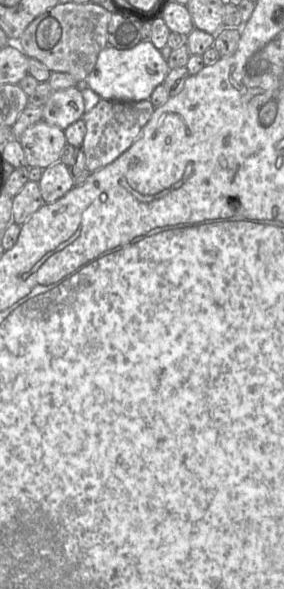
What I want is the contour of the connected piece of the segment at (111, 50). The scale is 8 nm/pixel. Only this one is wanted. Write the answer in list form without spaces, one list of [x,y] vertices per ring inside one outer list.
[[[142,40],[130,49],[106,46],[83,85],[95,91],[101,99],[138,102],[150,98],[154,89],[164,82],[169,70],[167,60],[150,40]]]

